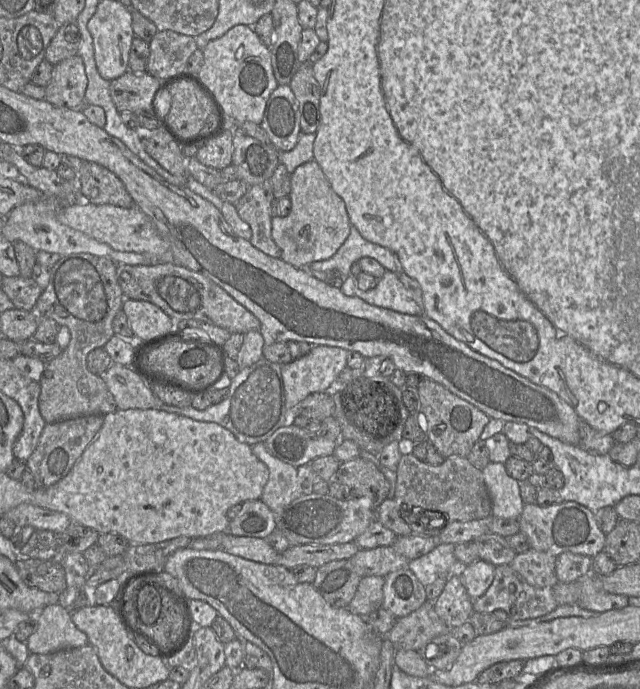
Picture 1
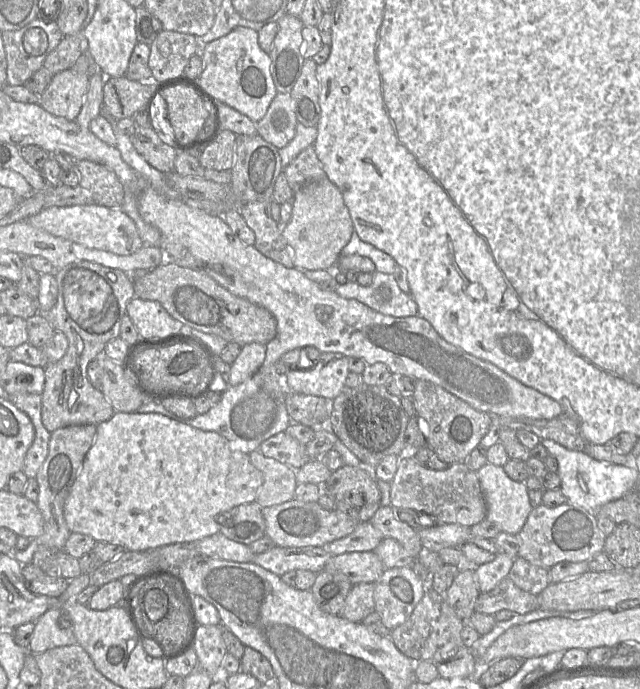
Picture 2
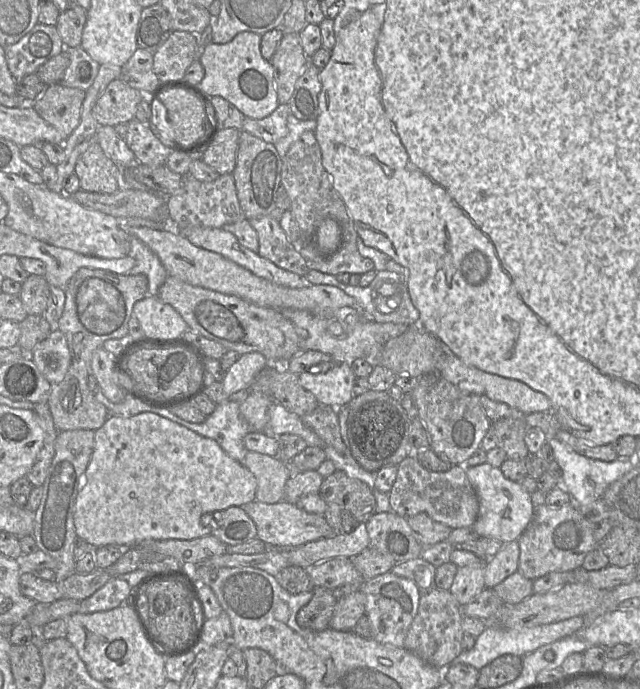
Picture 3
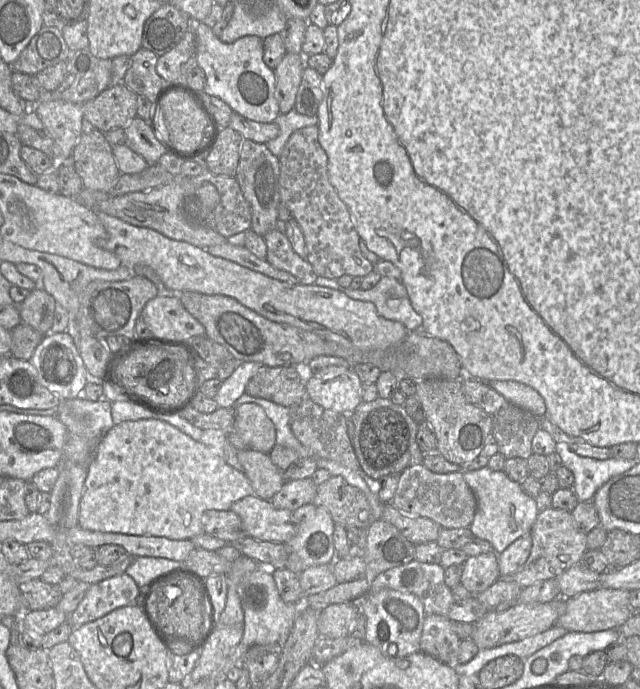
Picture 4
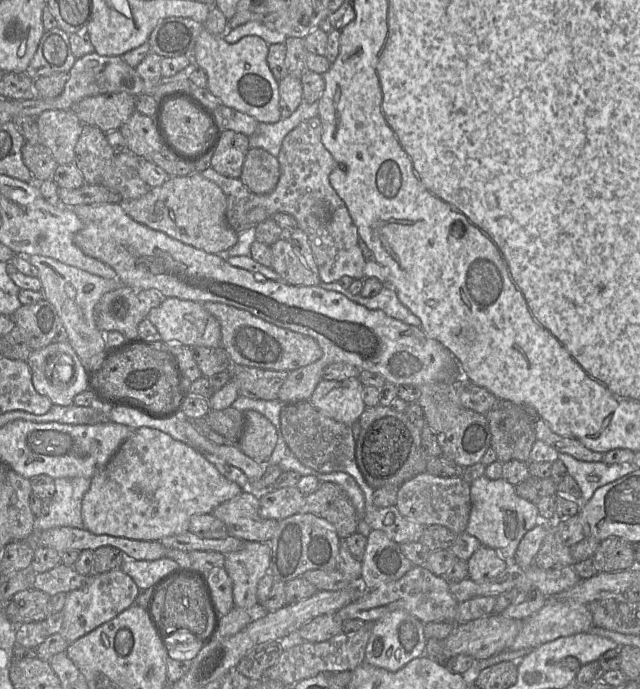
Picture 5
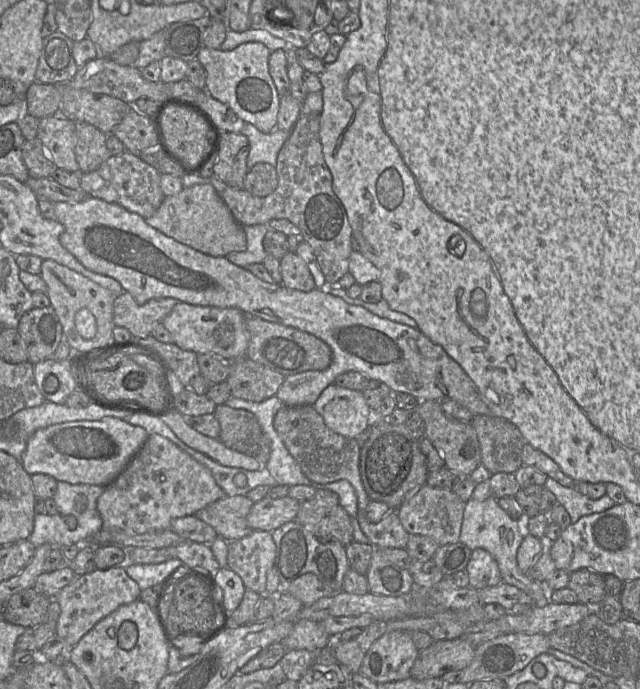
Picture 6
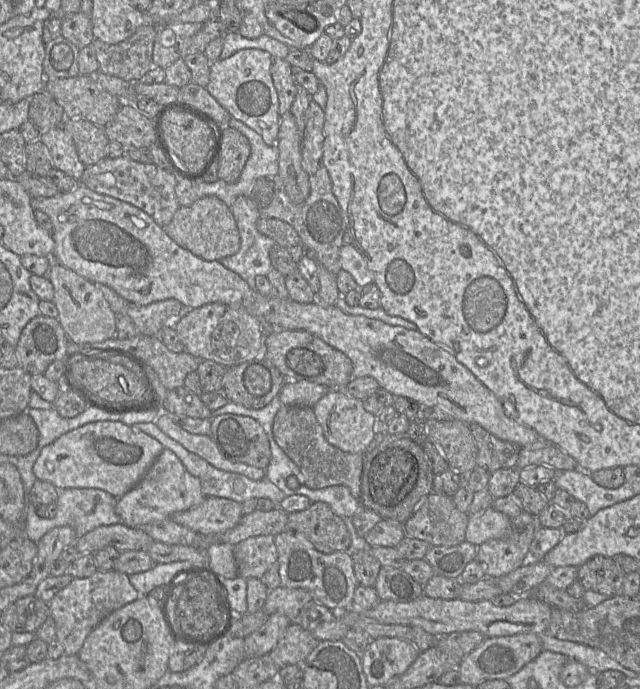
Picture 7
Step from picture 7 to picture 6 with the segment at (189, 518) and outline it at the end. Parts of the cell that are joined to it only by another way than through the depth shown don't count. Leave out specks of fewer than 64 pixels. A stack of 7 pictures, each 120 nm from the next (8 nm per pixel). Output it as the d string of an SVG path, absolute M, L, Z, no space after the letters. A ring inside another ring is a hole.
M226 496L198 511L195 516L210 525L226 541L241 539L252 532L247 516L253 502L247 496Z

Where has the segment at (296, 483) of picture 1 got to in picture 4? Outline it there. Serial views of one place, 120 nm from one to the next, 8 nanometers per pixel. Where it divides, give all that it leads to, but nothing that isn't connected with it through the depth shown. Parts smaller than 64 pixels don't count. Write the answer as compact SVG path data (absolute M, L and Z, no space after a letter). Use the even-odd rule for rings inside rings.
M245 449L239 450L237 457L254 494L264 500L271 500L285 483L284 472L273 464L267 453Z

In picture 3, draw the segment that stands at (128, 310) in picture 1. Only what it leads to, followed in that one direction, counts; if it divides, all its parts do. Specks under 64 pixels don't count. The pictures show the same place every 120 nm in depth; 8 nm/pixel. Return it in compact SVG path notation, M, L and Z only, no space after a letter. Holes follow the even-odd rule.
M147 295L133 306L132 314L138 320L145 338L157 340L185 340L183 334L189 329L181 315L157 296Z

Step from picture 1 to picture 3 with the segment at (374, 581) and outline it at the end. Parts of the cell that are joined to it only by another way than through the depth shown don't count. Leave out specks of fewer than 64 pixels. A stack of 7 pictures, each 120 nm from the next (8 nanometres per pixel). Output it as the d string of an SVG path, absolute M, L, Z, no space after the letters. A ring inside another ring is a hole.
M358 589L338 598L329 627L338 631L351 631L357 621L365 615L366 598Z

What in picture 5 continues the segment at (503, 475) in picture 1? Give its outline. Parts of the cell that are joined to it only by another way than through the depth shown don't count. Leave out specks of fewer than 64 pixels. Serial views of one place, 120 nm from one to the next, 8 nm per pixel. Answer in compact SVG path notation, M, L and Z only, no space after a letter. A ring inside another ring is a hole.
M485 475L470 484L471 511L466 533L477 538L481 545L496 550L506 561L512 562L523 536L540 522L536 503L518 496L515 486L503 478L491 480Z

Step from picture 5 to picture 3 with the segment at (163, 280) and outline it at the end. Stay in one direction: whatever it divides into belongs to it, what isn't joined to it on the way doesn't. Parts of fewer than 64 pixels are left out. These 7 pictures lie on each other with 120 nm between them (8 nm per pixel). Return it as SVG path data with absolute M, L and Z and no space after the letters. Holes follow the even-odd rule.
M125 227L129 236L134 236L157 255L168 276L176 277L183 282L237 296L260 307L306 310L316 314L329 314L342 307L351 307L362 315L366 312L355 298L335 286L319 284L306 285L302 288L288 288L260 278L249 270L226 259L222 255L193 245L175 229L155 230L148 227Z

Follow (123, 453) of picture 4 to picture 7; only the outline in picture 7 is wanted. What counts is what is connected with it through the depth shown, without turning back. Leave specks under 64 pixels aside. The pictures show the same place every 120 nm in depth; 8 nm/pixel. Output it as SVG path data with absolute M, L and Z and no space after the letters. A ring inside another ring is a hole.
M164 448L142 479L127 493L117 498L115 511L120 518L120 523L128 527L142 527L154 521L168 519L174 513L196 506L205 497L199 479L187 472L179 458L171 450Z

